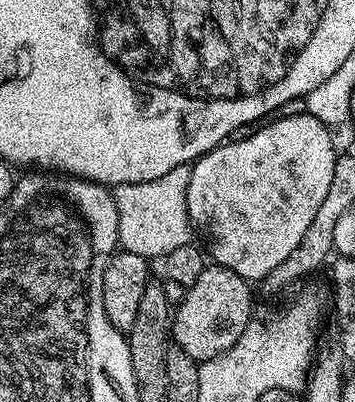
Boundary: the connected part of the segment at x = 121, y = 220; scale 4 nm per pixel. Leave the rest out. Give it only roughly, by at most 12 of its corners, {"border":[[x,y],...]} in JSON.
{"border":[[190,164],[113,185],[121,251],[191,243]]}

